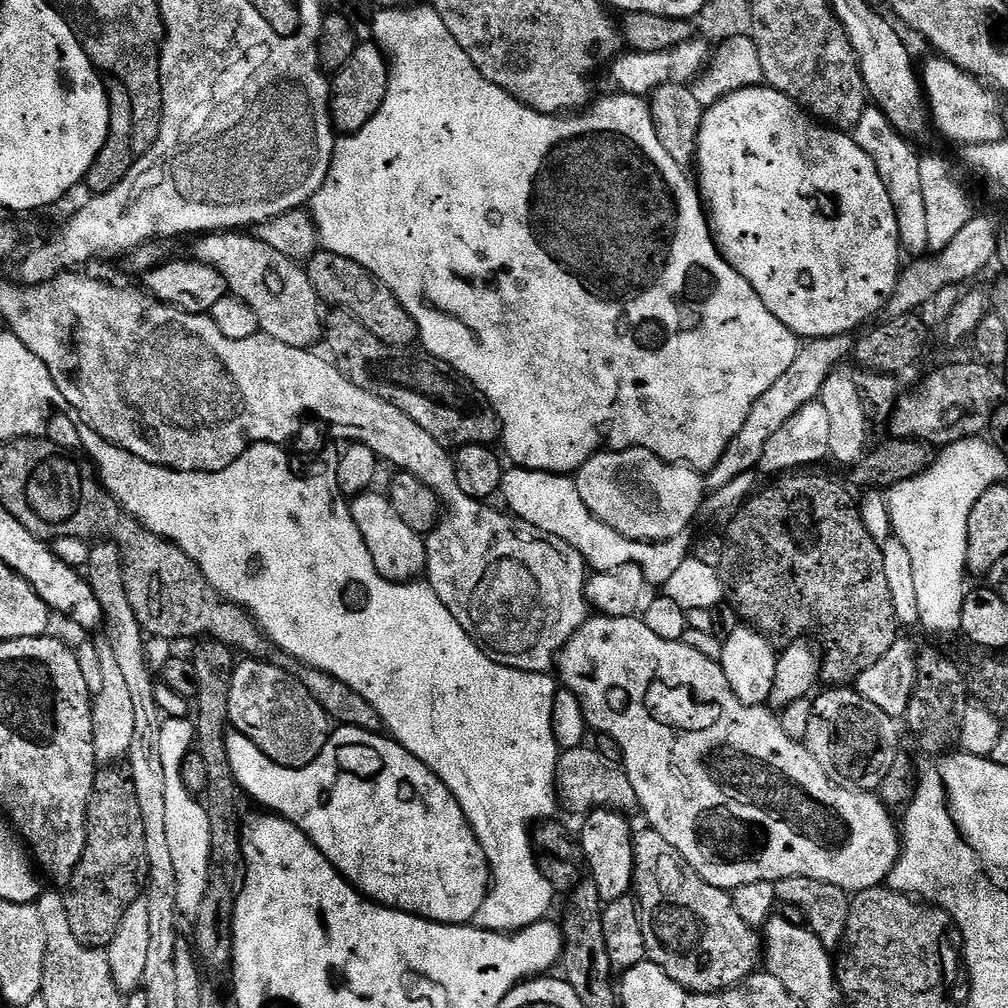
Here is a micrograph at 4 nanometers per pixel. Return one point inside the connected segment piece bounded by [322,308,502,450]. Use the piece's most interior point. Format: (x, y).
(442, 401)

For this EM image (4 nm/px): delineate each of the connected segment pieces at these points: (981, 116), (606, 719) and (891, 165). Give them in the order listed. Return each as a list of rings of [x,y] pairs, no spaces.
[[[933,55],[933,60],[922,64],[922,87],[930,120],[942,135],[954,140],[959,146],[985,144],[1005,139],[1004,120],[996,109],[997,93],[985,86],[972,73],[962,70],[943,56]]]
[[[599,614],[589,615],[588,620],[577,632],[570,638],[570,642],[561,650],[558,657],[558,680],[567,691],[572,692],[582,702],[582,710],[586,714],[586,722],[589,729],[595,730],[597,733],[605,732],[610,734],[610,738],[614,738],[618,742],[618,746],[622,746],[622,754],[624,755],[622,767],[624,773],[630,778],[630,786],[634,786],[634,794],[636,795],[636,803],[639,811],[644,811],[644,816],[648,819],[647,827],[651,831],[662,834],[662,838],[666,838],[666,842],[670,842],[670,846],[674,846],[678,850],[678,854],[682,854],[682,858],[686,858],[686,862],[690,862],[690,866],[700,877],[704,879],[710,886],[722,888],[725,890],[733,890],[742,887],[748,883],[770,883],[782,878],[794,878],[795,876],[805,876],[806,878],[814,878],[818,882],[830,882],[834,886],[838,886],[842,891],[849,894],[855,894],[862,890],[870,890],[871,888],[879,888],[887,881],[888,876],[892,872],[892,868],[896,861],[900,859],[902,851],[902,832],[892,821],[889,805],[880,799],[879,795],[873,794],[868,790],[857,790],[851,786],[841,786],[837,781],[828,775],[826,770],[822,770],[822,766],[814,758],[814,754],[810,754],[810,750],[803,742],[790,738],[790,734],[786,734],[786,730],[782,730],[782,722],[779,715],[773,709],[767,706],[750,706],[743,704],[738,698],[738,694],[734,694],[734,690],[730,688],[730,682],[726,682],[726,674],[722,670],[722,666],[712,657],[707,656],[704,652],[699,652],[694,645],[688,644],[684,640],[667,640],[666,638],[658,638],[658,634],[654,634],[654,630],[650,630],[650,626],[646,626],[646,622],[639,615],[635,616],[602,616]]]
[[[869,106],[863,112],[862,118],[853,129],[852,136],[875,163],[879,177],[882,178],[883,185],[890,194],[890,200],[894,203],[901,247],[916,252],[912,254],[925,253],[929,249],[929,234],[926,200],[922,193],[922,178],[918,171],[919,153],[910,146],[907,141],[909,139],[889,122],[884,112],[875,106]]]

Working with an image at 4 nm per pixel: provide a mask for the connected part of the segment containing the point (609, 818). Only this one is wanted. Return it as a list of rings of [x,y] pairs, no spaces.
[[[597,808],[583,817],[584,829],[578,832],[580,851],[583,863],[586,865],[587,875],[598,886],[598,894],[605,904],[614,902],[618,898],[629,895],[633,891],[634,870],[634,827],[627,815],[616,812],[612,808]]]

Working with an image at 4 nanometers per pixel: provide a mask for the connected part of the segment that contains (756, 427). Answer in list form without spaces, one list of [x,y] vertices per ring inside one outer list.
[[[852,334],[807,341],[794,358],[794,362],[790,362],[790,370],[786,370],[786,374],[782,374],[782,378],[778,378],[778,382],[774,382],[774,386],[770,386],[770,390],[766,390],[766,394],[762,394],[762,398],[758,398],[754,406],[750,406],[750,414],[746,414],[742,430],[738,430],[722,458],[718,458],[718,462],[707,473],[707,487],[719,490],[734,482],[734,478],[757,469],[762,450],[766,450],[766,442],[770,442],[770,437],[781,426],[786,426],[786,422],[790,422],[790,418],[794,418],[794,414],[798,414],[802,406],[819,397],[828,375],[837,371],[847,356],[849,359],[853,355],[856,341],[857,337]]]

